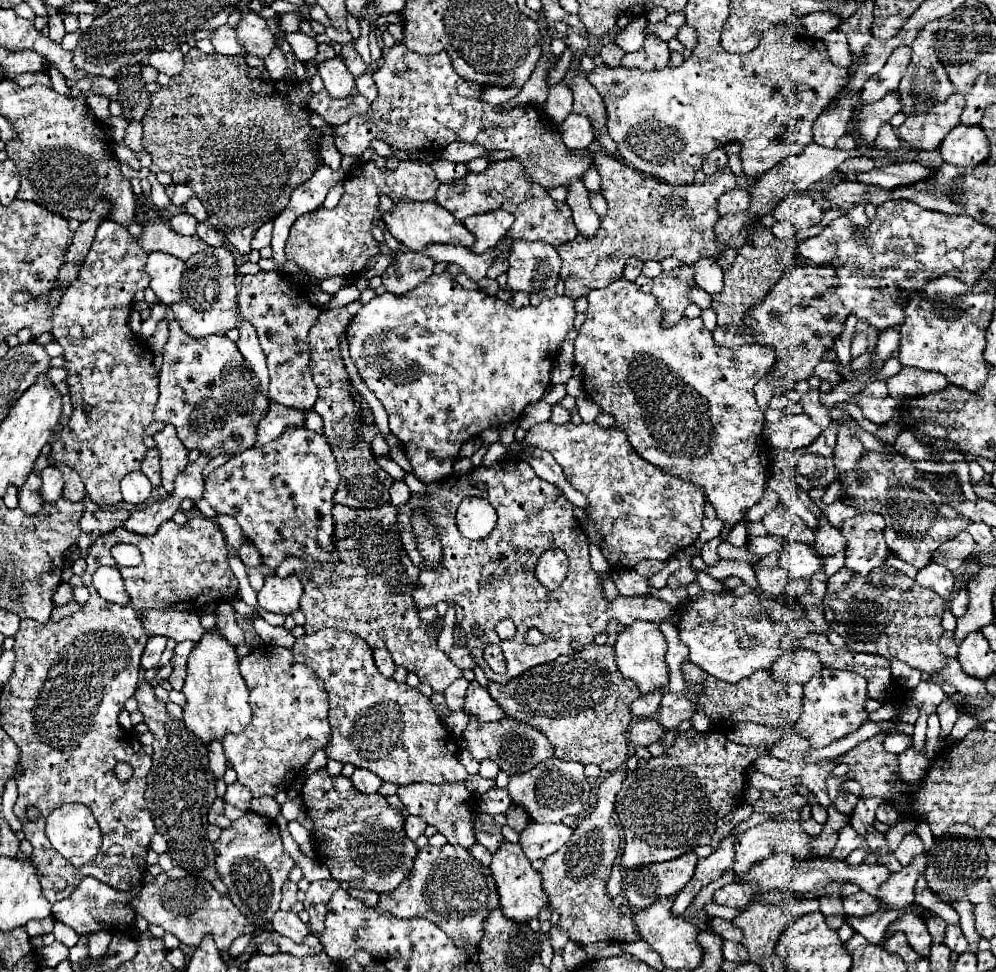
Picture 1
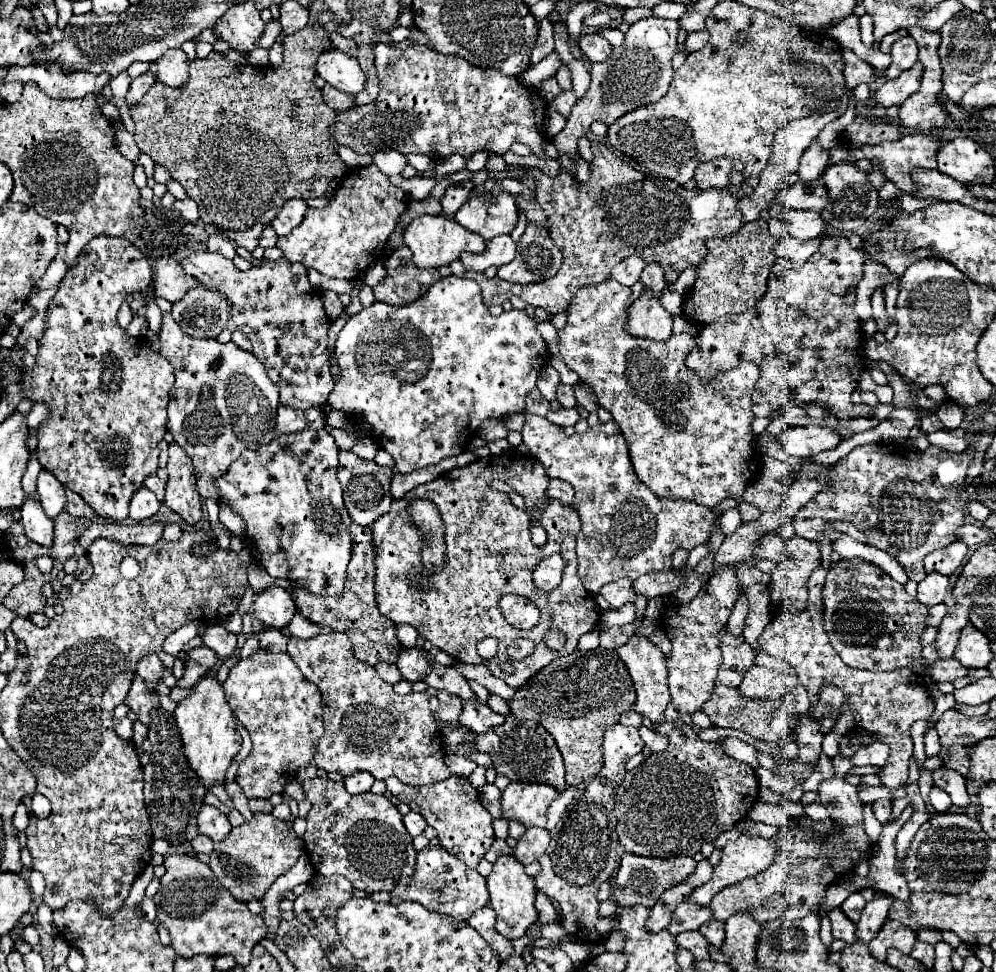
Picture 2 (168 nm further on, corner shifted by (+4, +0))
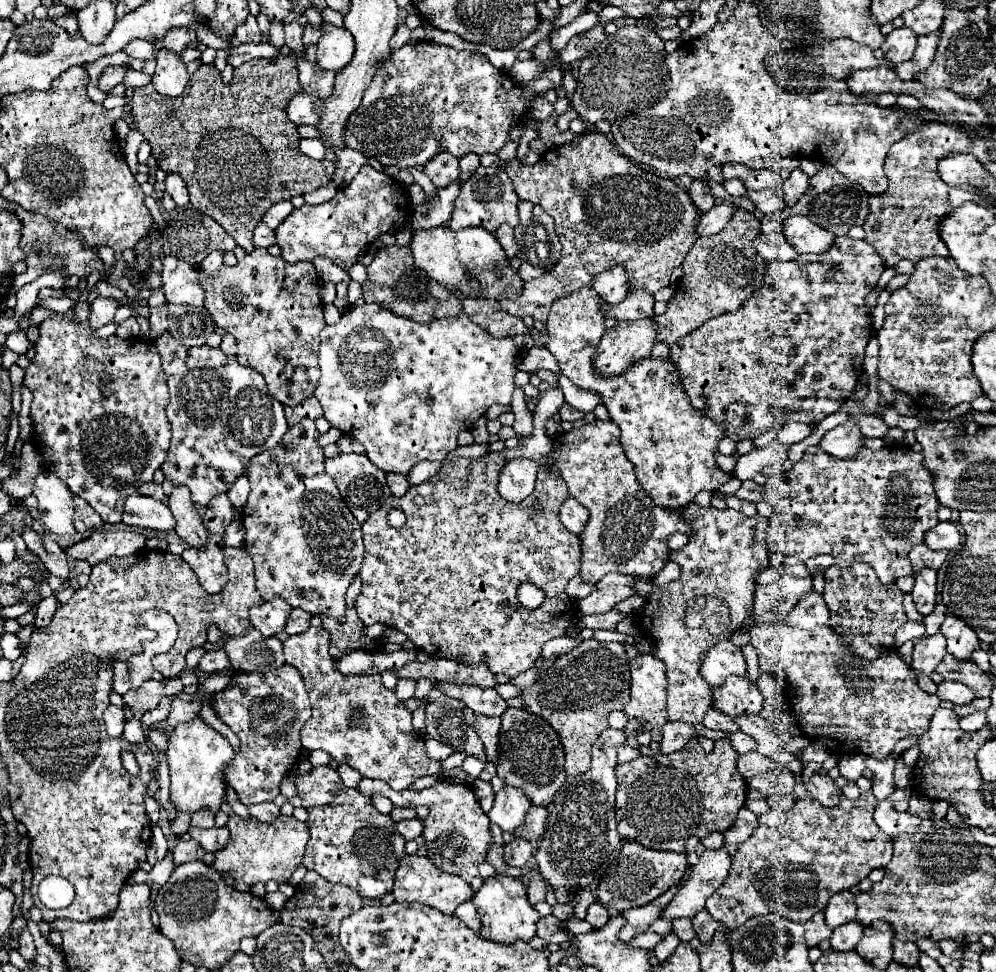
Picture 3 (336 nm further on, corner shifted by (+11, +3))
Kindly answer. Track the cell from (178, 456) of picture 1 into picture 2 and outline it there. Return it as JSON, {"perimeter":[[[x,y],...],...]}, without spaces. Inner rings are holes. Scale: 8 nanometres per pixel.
{"perimeter":[[[169,445],[169,483],[165,489],[165,505],[179,513],[191,527],[195,527],[203,519],[201,497],[195,489],[195,473],[193,463],[185,451],[177,445]]]}

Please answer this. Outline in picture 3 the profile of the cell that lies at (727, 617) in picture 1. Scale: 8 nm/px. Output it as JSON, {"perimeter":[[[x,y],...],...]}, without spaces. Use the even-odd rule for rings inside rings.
{"perimeter":[[[720,640],[708,650],[710,660],[702,666],[702,678],[710,686],[722,686],[724,680],[730,674],[744,676],[746,674],[746,658],[738,646],[734,646],[730,640]],[[710,662],[710,666],[708,666]]]}

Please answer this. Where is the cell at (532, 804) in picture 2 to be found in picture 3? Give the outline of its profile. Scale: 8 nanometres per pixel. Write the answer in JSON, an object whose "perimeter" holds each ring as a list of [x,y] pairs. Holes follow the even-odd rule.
{"perimeter":[[[504,786],[500,792],[496,792],[494,806],[488,812],[488,818],[490,822],[498,824],[502,830],[512,832],[520,824],[524,824],[530,808],[532,808],[532,800],[524,790],[514,786]]]}

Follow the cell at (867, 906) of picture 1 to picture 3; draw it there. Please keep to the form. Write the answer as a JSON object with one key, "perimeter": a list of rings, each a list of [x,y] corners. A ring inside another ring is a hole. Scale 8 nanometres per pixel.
{"perimeter":[[[842,890],[838,894],[834,894],[824,910],[826,916],[826,924],[830,924],[830,928],[838,928],[850,920],[856,918],[856,894],[852,894],[850,890]]]}

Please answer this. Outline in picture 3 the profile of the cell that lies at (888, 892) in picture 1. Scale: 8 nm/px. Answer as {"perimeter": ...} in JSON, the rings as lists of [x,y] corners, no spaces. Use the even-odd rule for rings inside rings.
{"perimeter":[[[852,920],[848,924],[842,924],[834,930],[832,938],[830,938],[830,944],[832,944],[832,950],[840,950],[840,952],[846,952],[846,950],[854,950],[856,944],[860,942],[860,938],[864,936],[864,930],[866,926]]]}

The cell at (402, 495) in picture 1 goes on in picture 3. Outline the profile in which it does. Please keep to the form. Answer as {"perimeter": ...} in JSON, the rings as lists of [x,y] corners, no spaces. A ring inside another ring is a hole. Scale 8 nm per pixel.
{"perimeter":[[[388,474],[386,480],[388,480],[388,486],[390,486],[394,496],[404,496],[410,488],[410,482],[408,482],[406,474]]]}

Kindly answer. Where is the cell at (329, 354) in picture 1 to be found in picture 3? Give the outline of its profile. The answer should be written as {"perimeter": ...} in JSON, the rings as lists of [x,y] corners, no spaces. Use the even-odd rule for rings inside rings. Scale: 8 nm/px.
{"perimeter":[[[340,454],[336,458],[328,458],[324,464],[326,464],[326,472],[334,478],[346,506],[350,508],[350,512],[360,524],[366,520],[366,516],[376,512],[390,498],[386,472],[382,472],[376,464],[370,464],[370,460],[366,460],[364,454]]]}

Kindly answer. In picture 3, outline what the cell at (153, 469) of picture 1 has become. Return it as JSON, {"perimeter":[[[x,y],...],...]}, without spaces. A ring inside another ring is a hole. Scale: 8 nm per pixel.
{"perimeter":[[[144,482],[144,484],[138,488],[138,492],[140,492],[140,494],[146,494],[146,496],[152,496],[152,498],[156,498],[156,500],[164,500],[164,498],[166,498],[166,494],[164,494],[164,490],[162,490],[162,486],[160,486],[158,482]]]}

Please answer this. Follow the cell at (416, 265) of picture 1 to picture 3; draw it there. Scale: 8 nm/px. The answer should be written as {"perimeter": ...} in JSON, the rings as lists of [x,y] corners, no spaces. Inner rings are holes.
{"perimeter":[[[388,246],[378,250],[376,258],[368,266],[368,282],[362,284],[362,290],[366,302],[376,302],[398,316],[418,322],[426,322],[434,316],[456,316],[458,310],[462,310],[460,300],[446,286],[414,268],[408,246]]]}

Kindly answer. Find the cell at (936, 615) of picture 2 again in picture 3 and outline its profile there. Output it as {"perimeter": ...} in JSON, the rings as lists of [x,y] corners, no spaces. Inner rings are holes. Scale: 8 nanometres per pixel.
{"perimeter":[[[908,620],[908,622],[902,624],[902,628],[898,628],[898,632],[894,634],[894,642],[896,642],[896,646],[902,646],[902,644],[908,642],[908,640],[922,638],[924,632],[926,632],[924,622],[912,622],[912,620]]]}

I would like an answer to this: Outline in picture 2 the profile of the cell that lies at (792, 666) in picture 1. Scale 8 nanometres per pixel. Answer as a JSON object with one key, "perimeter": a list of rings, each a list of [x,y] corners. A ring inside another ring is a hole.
{"perimeter":[[[753,665],[749,671],[745,671],[739,693],[747,699],[779,699],[785,695],[787,687],[795,687],[795,683],[797,677]]]}

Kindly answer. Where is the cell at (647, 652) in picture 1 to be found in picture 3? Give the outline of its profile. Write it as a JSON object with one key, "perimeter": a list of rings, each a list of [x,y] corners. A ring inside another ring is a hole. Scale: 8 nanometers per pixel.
{"perimeter":[[[648,654],[630,660],[630,702],[626,712],[630,718],[644,718],[652,726],[652,740],[662,740],[662,726],[666,722],[666,674],[664,664]]]}

